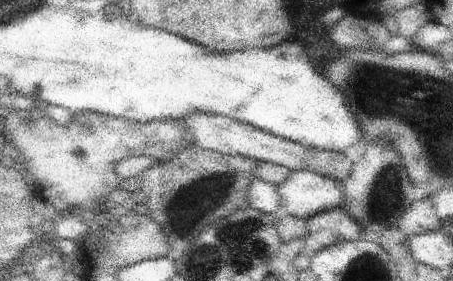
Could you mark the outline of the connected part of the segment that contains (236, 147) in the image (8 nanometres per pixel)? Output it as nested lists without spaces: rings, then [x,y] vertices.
[[[192,112],[183,120],[187,123],[187,130],[193,136],[193,141],[203,149],[219,152],[224,155],[240,155],[252,160],[266,161],[288,168],[288,170],[312,171],[336,182],[343,182],[350,176],[353,163],[347,153],[333,150],[320,150],[314,146],[306,146],[302,142],[294,142],[276,134],[256,128],[247,122],[234,120],[227,116],[208,114],[207,112]]]

